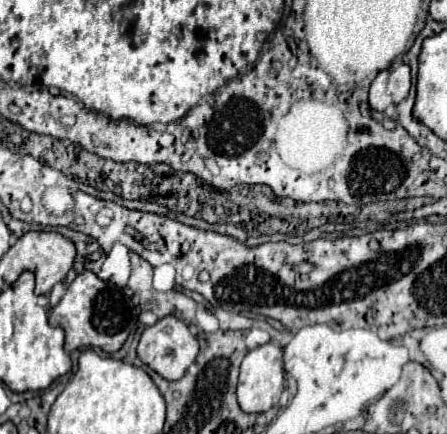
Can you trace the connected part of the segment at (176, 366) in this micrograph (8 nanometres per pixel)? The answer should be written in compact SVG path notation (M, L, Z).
M164 317L156 325L144 329L138 343L138 357L166 381L178 381L198 355L198 339L176 317Z

